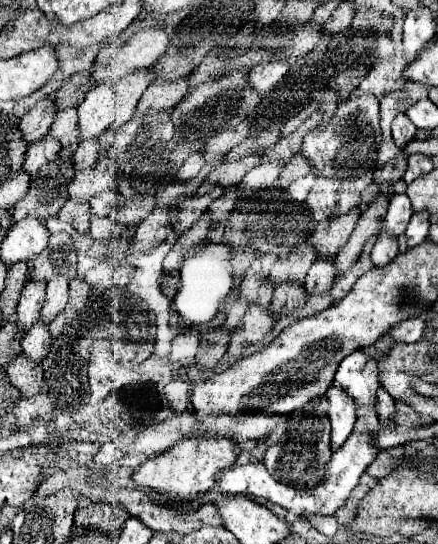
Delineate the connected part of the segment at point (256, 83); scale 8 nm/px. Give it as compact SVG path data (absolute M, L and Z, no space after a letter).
M271 61L271 63L263 63L263 65L255 65L249 71L249 87L253 91L257 91L259 95L271 91L281 77L287 73L289 65L285 61Z

